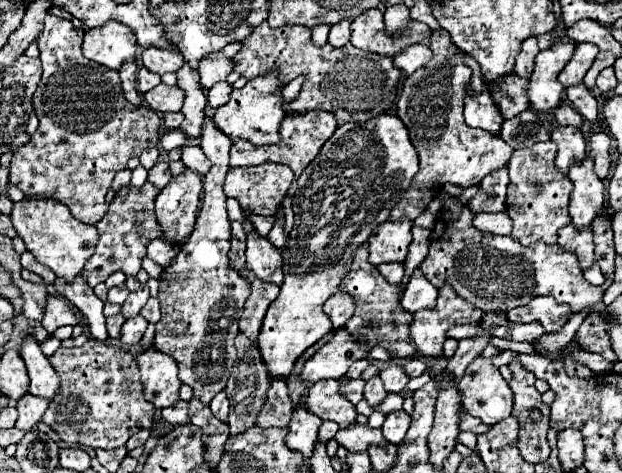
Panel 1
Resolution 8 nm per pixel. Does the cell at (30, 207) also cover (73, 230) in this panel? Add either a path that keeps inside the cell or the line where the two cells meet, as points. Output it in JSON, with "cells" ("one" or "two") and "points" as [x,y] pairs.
{"cells":"one","points":[[63,232]]}

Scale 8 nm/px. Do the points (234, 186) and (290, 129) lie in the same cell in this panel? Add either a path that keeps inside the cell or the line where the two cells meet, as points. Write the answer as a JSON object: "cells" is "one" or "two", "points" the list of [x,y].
{"cells":"two","points":[[230,168],[260,166],[261,164],[267,162],[286,164],[287,166],[289,166],[289,168],[292,170],[294,174],[294,180],[292,182]]}

